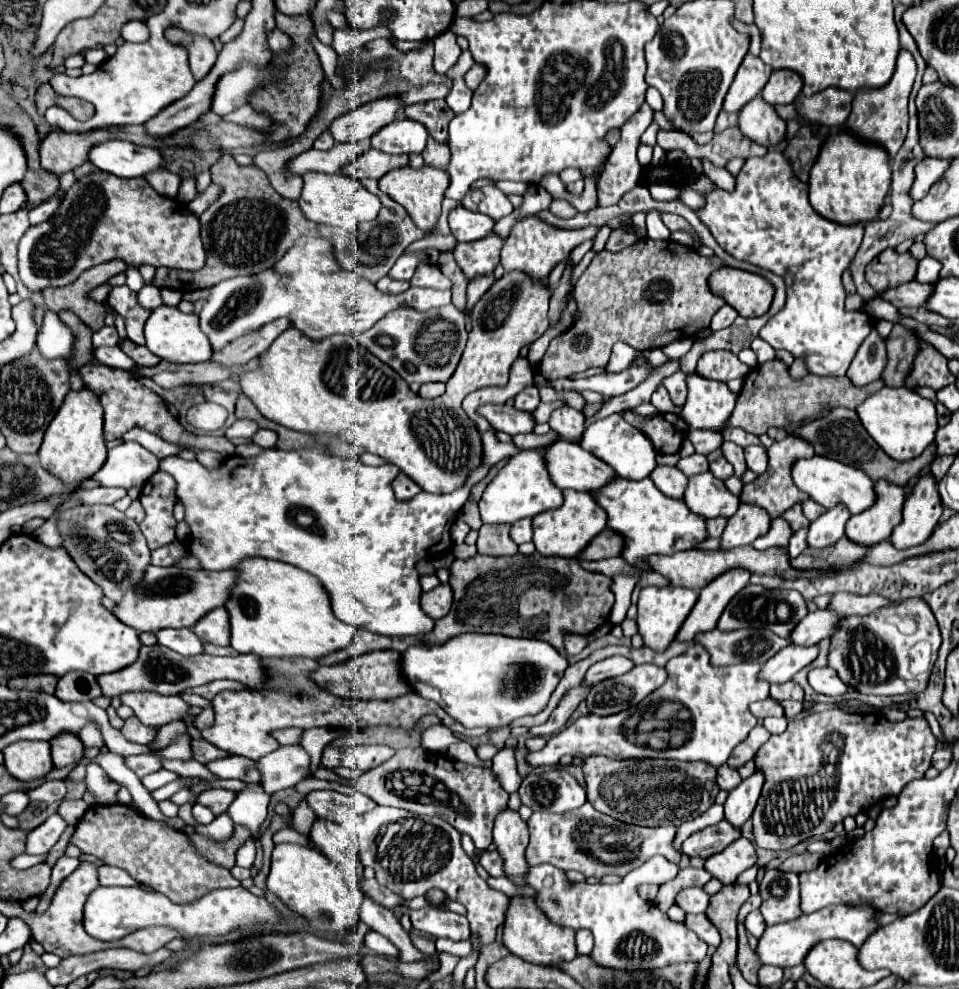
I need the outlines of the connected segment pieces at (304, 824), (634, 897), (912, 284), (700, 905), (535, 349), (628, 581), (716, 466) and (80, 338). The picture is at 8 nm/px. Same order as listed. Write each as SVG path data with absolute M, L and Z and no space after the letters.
M301 799L299 805L293 811L293 827L295 827L295 831L299 831L303 835L309 835L309 827L311 827L313 821L315 821L313 809L307 805L305 799Z
M655 855L615 885L589 885L569 883L559 867L537 865L531 867L527 883L537 891L537 907L551 919L551 923L571 929L589 929L595 937L591 959L607 969L619 971L651 971L681 961L701 961L707 955L707 943L703 943L683 923L671 921L657 905L639 897L637 887L643 881L667 882L679 871L675 863L663 855Z
M909 281L895 289L885 291L881 297L887 299L897 309L903 309L903 307L923 307L923 303L927 303L927 295L931 295L931 283L925 285L919 281Z
M699 887L683 889L683 891L677 895L677 899L675 899L675 903L677 903L685 913L695 913L695 915L707 913L709 901L711 901L711 897L709 897L703 889L699 889Z
M547 329L547 333L543 335L543 337L539 337L531 347L529 347L529 363L531 363L531 367L533 367L533 371L535 373L539 373L539 363L541 363L541 359L543 359L543 355L545 355L545 351L547 351L547 343L551 341L555 337L555 331L551 329Z
M619 575L619 577L613 577L613 585L611 585L611 591L615 593L615 605L611 609L611 615L609 615L609 621L615 625L615 623L621 623L625 619L625 613L631 605L631 591L635 587L637 579L635 577L625 577L625 575Z
M719 457L719 459L715 459L713 463L711 463L711 473L715 475L715 477L719 477L719 479L727 479L727 477L731 477L733 475L733 465L725 459L725 457Z
M63 310L59 317L71 327L75 335L75 353L73 353L73 367L82 367L92 358L92 330L86 326L73 312Z

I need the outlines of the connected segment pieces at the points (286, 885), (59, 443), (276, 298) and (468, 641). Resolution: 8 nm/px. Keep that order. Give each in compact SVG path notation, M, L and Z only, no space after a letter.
M293 843L275 845L271 873L267 877L267 889L279 895L289 909L307 917L309 923L319 931L343 933L347 929L355 929L359 921L359 907L363 895L357 895L357 899L349 897L343 877L339 877L335 865L315 849Z
M83 387L81 391L69 391L65 395L65 401L59 407L53 423L45 431L45 439L37 455L41 465L49 473L61 477L69 491L77 489L79 481L101 469L107 459L107 447L103 439L103 407L91 389Z
M271 269L261 271L257 275L233 277L233 279L217 283L213 287L211 297L207 299L203 311L199 313L201 331L209 337L213 353L219 353L231 341L245 337L245 335L261 329L263 325L267 325L279 317L287 317L297 307L295 303L297 303L295 293L283 289L281 275L277 275Z
M463 633L445 645L413 645L403 653L401 667L421 697L439 703L465 727L505 727L517 717L545 709L569 661L541 639Z

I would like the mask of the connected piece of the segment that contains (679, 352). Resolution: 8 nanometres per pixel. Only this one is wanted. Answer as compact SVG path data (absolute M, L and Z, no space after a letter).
M675 339L675 343L669 343L667 347L663 347L663 353L669 357L669 361L681 361L681 357L687 355L687 351L691 349L693 341L687 339Z

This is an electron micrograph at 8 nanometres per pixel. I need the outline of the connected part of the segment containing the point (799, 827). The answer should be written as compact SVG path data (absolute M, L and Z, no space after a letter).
M831 709L791 721L787 729L781 735L773 735L753 759L757 771L763 771L765 775L763 791L751 817L757 847L789 849L813 835L829 831L847 815L855 817L857 813L871 809L887 795L899 795L899 791L909 781L923 779L925 771L931 767L931 755L935 753L935 747L937 737L931 733L929 723L923 717L907 717L901 723L891 723L883 713L861 715Z

